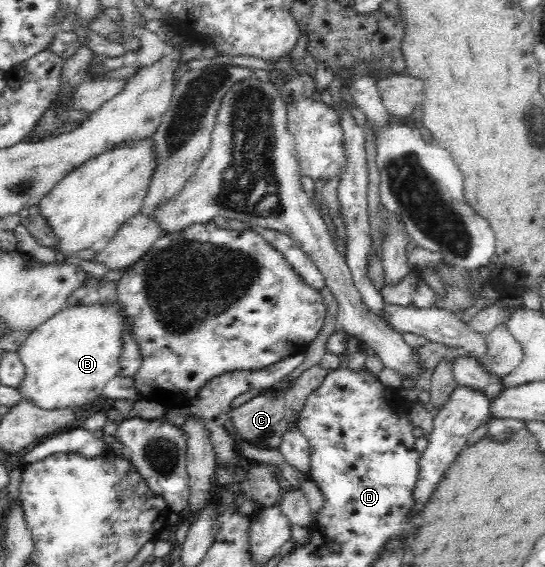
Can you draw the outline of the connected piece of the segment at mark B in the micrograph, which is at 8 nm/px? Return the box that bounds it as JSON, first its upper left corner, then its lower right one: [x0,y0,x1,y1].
[17,305,122,409]

